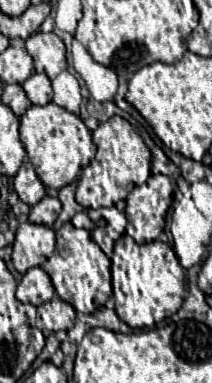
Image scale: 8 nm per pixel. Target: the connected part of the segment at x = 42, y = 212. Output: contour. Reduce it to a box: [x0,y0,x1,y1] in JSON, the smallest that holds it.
[30,195,60,227]

